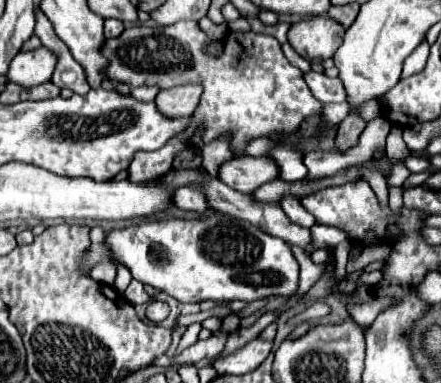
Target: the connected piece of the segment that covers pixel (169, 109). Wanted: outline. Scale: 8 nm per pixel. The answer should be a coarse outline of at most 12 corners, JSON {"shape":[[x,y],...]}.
{"shape":[[180,85],[156,95],[158,109],[168,117],[192,115],[202,85]]}

